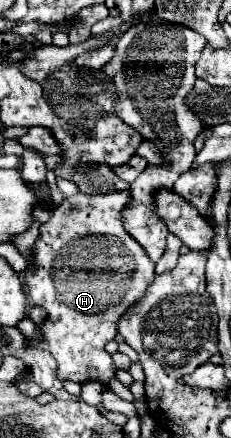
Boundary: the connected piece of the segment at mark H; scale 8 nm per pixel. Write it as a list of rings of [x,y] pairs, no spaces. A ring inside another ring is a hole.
[[[129,192],[111,194],[77,194],[55,208],[51,220],[41,226],[41,236],[35,244],[35,268],[25,270],[25,284],[31,294],[33,304],[47,310],[47,320],[39,326],[45,342],[29,342],[37,348],[47,348],[59,364],[59,380],[89,382],[97,380],[103,386],[115,376],[115,366],[111,354],[105,352],[105,344],[117,336],[117,318],[121,312],[135,304],[145,294],[145,288],[153,282],[155,264],[149,260],[147,252],[121,228],[121,208],[129,202]]]

